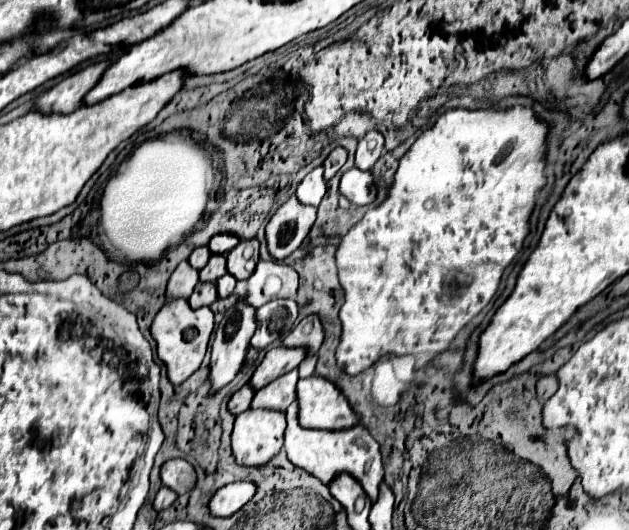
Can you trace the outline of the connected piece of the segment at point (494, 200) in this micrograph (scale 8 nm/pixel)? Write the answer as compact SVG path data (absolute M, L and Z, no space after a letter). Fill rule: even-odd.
M514 104L510 108L504 110L496 110L496 108L478 108L478 110L468 110L468 108L452 108L448 112L444 112L436 124L432 128L426 128L416 142L412 144L412 148L400 158L400 166L394 174L394 180L388 188L386 198L370 208L364 218L350 228L350 232L340 240L338 250L336 250L336 266L338 266L338 280L340 280L340 288L344 290L344 304L340 308L340 322L342 322L342 334L340 334L340 344L336 348L336 364L340 366L342 372L346 374L360 374L364 370L368 370L372 364L376 364L382 356L386 354L394 354L394 356L414 356L416 358L416 366L414 370L424 368L428 362L432 362L436 356L440 356L442 352L446 352L452 344L452 340L456 338L456 334L472 320L476 318L486 304L492 300L492 296L496 294L498 286L500 286L500 278L506 270L506 266L516 258L516 254L522 250L524 238L530 232L530 216L534 212L538 194L544 190L546 186L546 152L548 152L548 134L550 134L552 124L548 120L538 118L534 106L522 106L522 104ZM534 174L534 188L530 186ZM440 322L446 322L446 328L440 326Z

